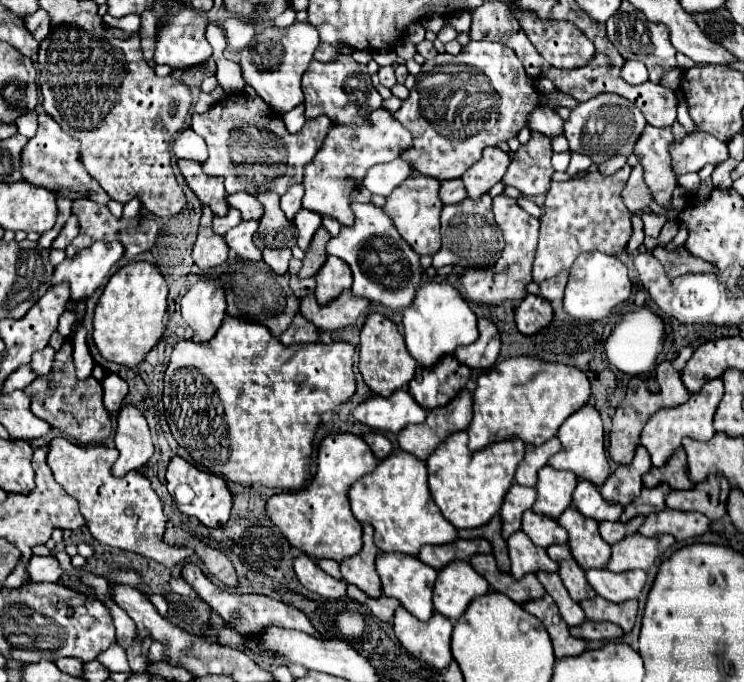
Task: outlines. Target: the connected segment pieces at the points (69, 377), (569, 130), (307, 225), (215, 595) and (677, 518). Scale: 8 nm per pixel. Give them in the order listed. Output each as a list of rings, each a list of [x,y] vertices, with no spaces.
[[[65,343],[55,355],[53,371],[37,377],[31,385],[25,387],[25,391],[31,395],[31,413],[59,429],[65,437],[75,439],[79,445],[101,443],[111,435],[111,419],[101,401],[101,383],[95,379],[77,379],[71,353],[71,345]]]
[[[599,95],[591,101],[585,101],[585,103],[579,103],[577,109],[571,111],[571,117],[565,121],[565,137],[569,141],[569,147],[571,151],[579,151],[579,141],[581,141],[581,133],[587,125],[587,119],[591,113],[599,111],[601,107],[609,107],[613,103],[629,103],[627,99],[619,97],[619,95]]]
[[[301,209],[299,215],[295,215],[293,219],[297,231],[299,231],[299,239],[297,239],[297,245],[307,251],[313,235],[317,233],[317,229],[321,227],[321,215],[315,215],[313,211],[307,211],[307,209]]]
[[[187,563],[183,565],[181,569],[181,577],[197,591],[197,595],[209,603],[225,621],[231,629],[235,629],[237,633],[243,633],[243,635],[249,635],[249,633],[255,633],[255,631],[261,631],[263,627],[267,625],[277,625],[277,627],[285,627],[285,629],[297,629],[297,631],[305,631],[313,637],[321,637],[315,627],[311,625],[311,621],[295,607],[283,603],[283,601],[275,601],[271,597],[265,597],[265,595],[241,595],[241,593],[227,593],[223,589],[219,589],[217,585],[213,585],[203,573],[201,569],[195,565],[195,563]]]
[[[663,509],[655,515],[649,515],[639,527],[639,533],[645,537],[657,537],[661,533],[673,535],[677,541],[685,541],[697,535],[703,535],[709,529],[709,519],[699,513],[671,511]]]

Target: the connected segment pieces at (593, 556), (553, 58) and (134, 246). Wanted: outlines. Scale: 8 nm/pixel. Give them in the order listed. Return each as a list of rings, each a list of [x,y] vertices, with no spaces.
[[[575,507],[563,511],[557,523],[569,533],[569,547],[581,569],[601,569],[611,559],[611,545],[597,531],[597,521],[583,517]]]
[[[529,13],[519,15],[519,21],[523,23],[523,29],[527,31],[527,37],[533,41],[537,51],[555,67],[581,67],[595,53],[591,41],[569,23],[541,21]]]
[[[81,197],[81,199],[75,199],[73,201],[73,207],[71,207],[73,215],[77,215],[79,219],[79,235],[67,245],[65,253],[67,257],[75,255],[77,251],[85,249],[85,247],[91,247],[91,243],[95,241],[119,241],[123,247],[125,247],[125,257],[127,259],[133,259],[135,255],[139,253],[145,253],[149,251],[153,245],[155,245],[155,239],[159,235],[159,225],[155,219],[151,219],[149,215],[145,217],[135,217],[135,219],[125,219],[125,217],[115,217],[107,205],[101,205],[101,203],[95,203],[87,197]]]

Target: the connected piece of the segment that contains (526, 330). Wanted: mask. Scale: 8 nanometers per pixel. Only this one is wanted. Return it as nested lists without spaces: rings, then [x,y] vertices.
[[[527,295],[515,311],[517,311],[517,321],[515,321],[517,329],[523,335],[535,335],[543,327],[547,327],[553,319],[551,305],[537,295]]]

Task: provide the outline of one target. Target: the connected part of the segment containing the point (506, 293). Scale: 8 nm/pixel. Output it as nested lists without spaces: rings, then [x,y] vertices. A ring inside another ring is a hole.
[[[497,195],[493,197],[493,213],[495,223],[501,227],[505,237],[505,249],[495,265],[487,269],[463,269],[459,279],[465,289],[465,297],[475,303],[483,305],[501,305],[503,301],[521,301],[527,295],[527,285],[533,281],[531,269],[533,269],[533,257],[537,249],[537,231],[539,221],[533,219],[529,213],[525,213],[515,199]]]

